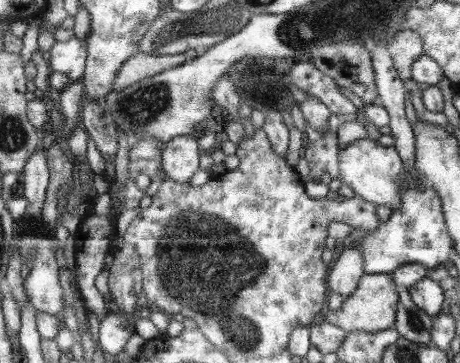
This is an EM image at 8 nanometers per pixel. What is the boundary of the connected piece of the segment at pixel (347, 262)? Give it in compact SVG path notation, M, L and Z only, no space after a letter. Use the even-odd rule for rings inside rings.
M346 245L330 271L330 291L342 295L344 300L356 291L360 278L365 274L364 257L356 247Z

